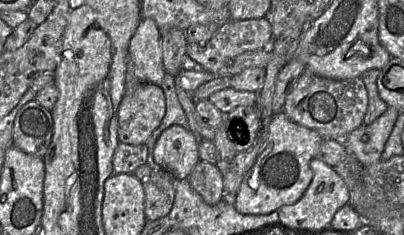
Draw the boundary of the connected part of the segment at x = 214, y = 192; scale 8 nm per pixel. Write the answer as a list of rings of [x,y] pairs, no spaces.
[[[199,160],[188,176],[191,187],[209,205],[223,198],[224,176],[216,164]]]

